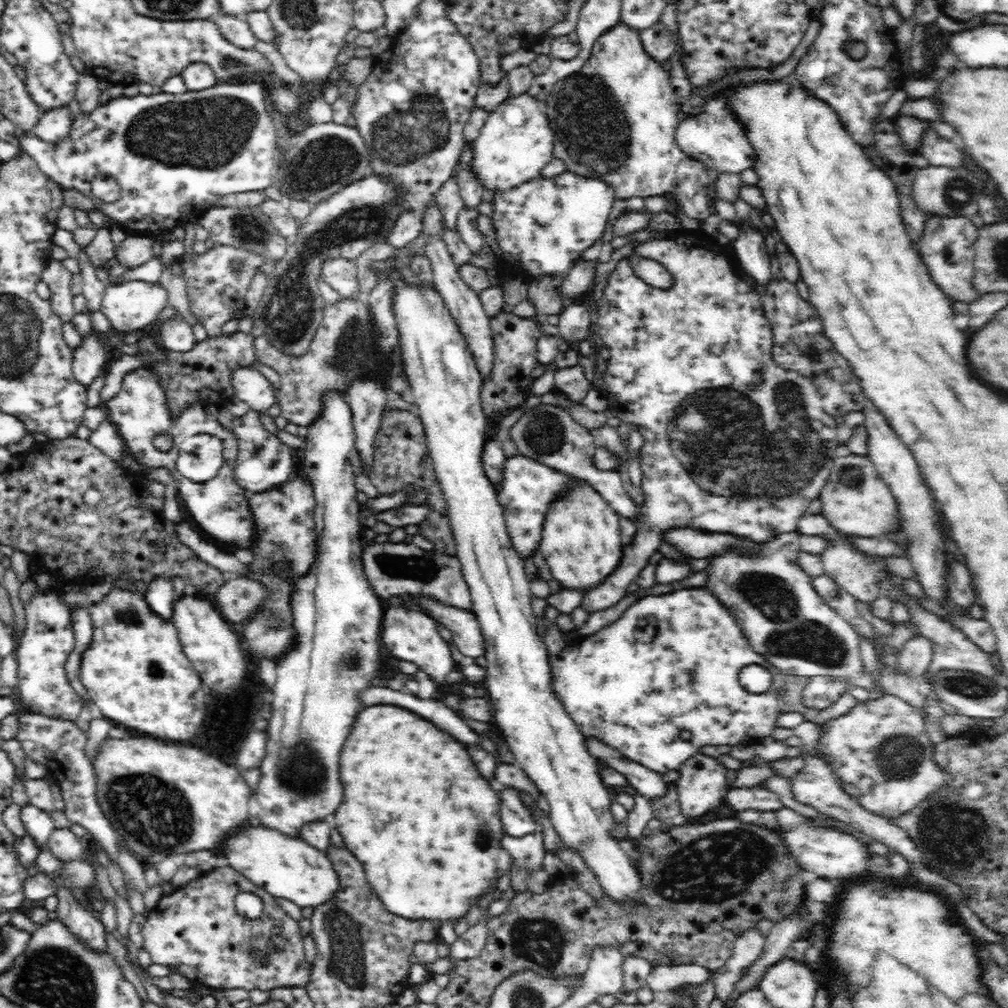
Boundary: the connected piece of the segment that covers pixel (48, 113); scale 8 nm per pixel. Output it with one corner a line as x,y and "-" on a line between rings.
60,104
54,108
46,108
40,120
32,126
29,135
38,136
48,144
53,144
68,136
71,129
72,112
67,104

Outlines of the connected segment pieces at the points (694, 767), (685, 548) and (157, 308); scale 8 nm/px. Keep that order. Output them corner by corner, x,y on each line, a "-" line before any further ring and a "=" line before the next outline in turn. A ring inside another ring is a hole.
697,753
686,761
677,769
680,778
674,783
677,790
677,800
680,813
684,815
688,821
701,817
715,807
724,802
726,790
730,787
728,784
728,768
714,756
=
674,524
658,530
661,541
674,545
691,558
720,556
726,552
738,553
744,558
759,559
763,555
763,544
748,537
722,532
706,532
703,528
=
94,268
98,280
105,286
104,302
100,313
105,313
112,322
112,329
118,332
128,332
144,329
154,322
160,322
160,312
172,303
171,294
159,281
132,280
112,286
104,268

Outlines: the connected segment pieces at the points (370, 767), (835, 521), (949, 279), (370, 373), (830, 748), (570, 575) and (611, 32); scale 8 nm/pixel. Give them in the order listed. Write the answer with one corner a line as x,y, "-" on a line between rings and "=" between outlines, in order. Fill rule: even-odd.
380,704
380,706
368,706
364,712
360,712
360,720
356,720
356,728
352,730
352,736
348,736
348,744
344,744
344,752
340,758
340,776
344,784
344,800
336,810
336,826
344,838
344,844
356,854
356,858
362,862
369,886
384,903
388,912
393,912
412,920
441,920
443,922
456,922
464,920
468,910
474,905
474,900
482,892
490,892
494,882
506,874
509,869
510,857
508,851
502,848
500,840
502,833
499,791
496,785
476,770
471,757
468,755
464,744
454,742
450,734
438,730
428,720
422,720
414,714
410,714
404,708
392,706
392,704
-
480,832
490,832
486,838
490,838
490,848
482,850
478,844
=
866,476
856,486
830,480
830,484
822,488
818,498
822,502
822,510
820,510
822,516
828,520
832,530
836,530
840,536
876,537
882,535
885,526
892,520
893,514
899,513
898,504
891,495
888,485
879,476
=
963,213
925,214
924,226
913,245
918,249
921,260
927,267
931,280
952,302
974,303
984,296
983,290
976,286
975,242
979,229
972,223
970,216
=
340,297
334,304
324,304
322,320
314,337
304,352
284,351
264,336
253,337
256,360
272,367
281,377
278,392
281,416
306,430
326,411
331,396
346,396
352,385
358,382
380,383
389,397
409,397
411,381
403,360
400,336
392,342
392,348
383,348
384,330
376,321
374,309
368,298
=
884,692
878,699
857,701
852,708
848,708
848,712
831,718
828,723
830,732
823,735
822,747
826,751
826,758
834,758
833,774
836,779
850,781
860,789
864,798
857,802
870,813
885,819
899,816
919,804
928,792
944,784
945,776
941,775
930,757
933,743
922,723
922,711
911,701
=
578,487
571,495
552,503
539,548
552,578
558,580
563,589
590,591
618,570
624,556
619,517
593,487
=
623,17
618,18
614,26
610,26
594,40
589,60
582,68
552,84
552,90
544,101
544,109
555,129
553,156
562,159
566,169
575,169
576,172
590,175
596,172
596,176
603,177
614,187
616,199
633,196
644,198
658,196
662,192
673,192
681,202
684,212
690,218
699,220
702,226
704,220
714,211
714,184
705,171
705,164
680,148
676,140
682,98
676,94
668,71
644,48
640,33
640,28
628,24

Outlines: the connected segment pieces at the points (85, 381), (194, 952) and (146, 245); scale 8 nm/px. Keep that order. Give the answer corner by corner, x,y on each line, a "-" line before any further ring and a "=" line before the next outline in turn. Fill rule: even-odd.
91,324
91,328
80,337
78,346
72,348
70,368
76,380
86,387
90,386
102,374
106,356
106,348
=
219,862
213,870
160,896
157,904
145,915
146,921
141,930
143,948
149,952
153,962
173,967
174,972
186,976
195,985
213,990
243,988
248,991
270,991
278,986
304,986
310,978
310,965
304,959
304,933
300,931
298,922
280,907
276,896
257,887
228,864
-
240,892
252,892
260,896
264,903
260,918
247,919
238,914
234,898
=
145,231
131,232
118,247
116,259
121,264
126,264
129,268
139,266
140,264
153,260
154,238

